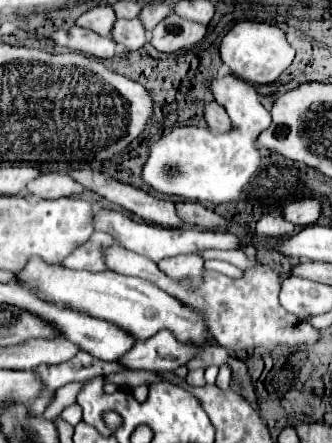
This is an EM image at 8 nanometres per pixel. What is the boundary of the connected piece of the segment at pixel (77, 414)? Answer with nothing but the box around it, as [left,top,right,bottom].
[61,403,81,425]

